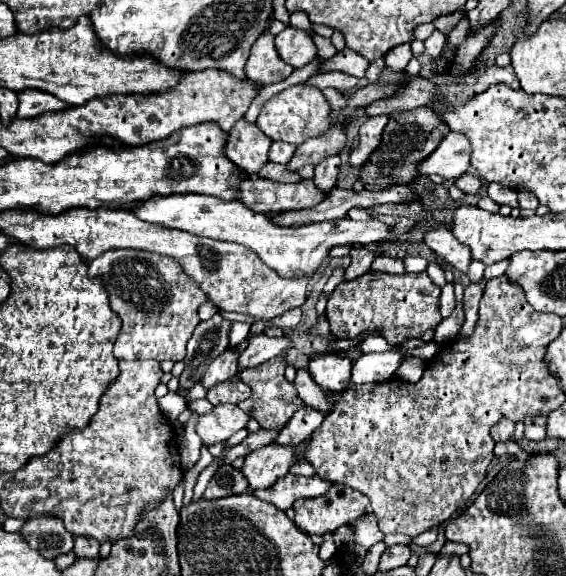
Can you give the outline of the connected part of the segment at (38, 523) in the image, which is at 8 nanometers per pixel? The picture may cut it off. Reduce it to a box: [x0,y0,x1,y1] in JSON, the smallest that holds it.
[21,518,73,560]

